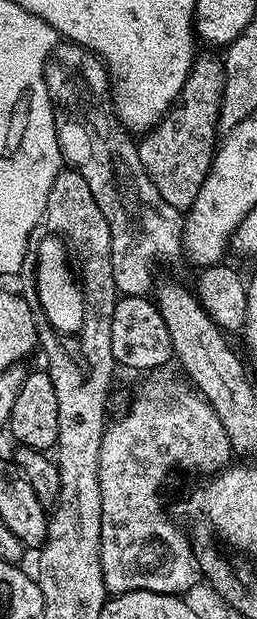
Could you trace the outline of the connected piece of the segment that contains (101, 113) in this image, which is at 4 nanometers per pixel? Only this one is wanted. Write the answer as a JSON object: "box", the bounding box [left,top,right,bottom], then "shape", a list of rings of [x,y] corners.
{"box":[46,42,183,296],"shape":[[[60,42],[46,60],[46,85],[48,98],[54,107],[54,125],[63,161],[88,182],[101,213],[107,218],[111,230],[112,275],[115,278],[115,286],[122,296],[146,296],[149,288],[151,287],[151,291],[155,287],[154,267],[157,266],[158,260],[174,260],[178,255],[183,255],[183,209],[168,206],[168,202],[160,198],[160,190],[156,190],[152,178],[148,178],[144,162],[140,162],[135,137],[122,127],[112,111],[112,96],[108,91],[108,69],[94,53],[78,44]]]}

